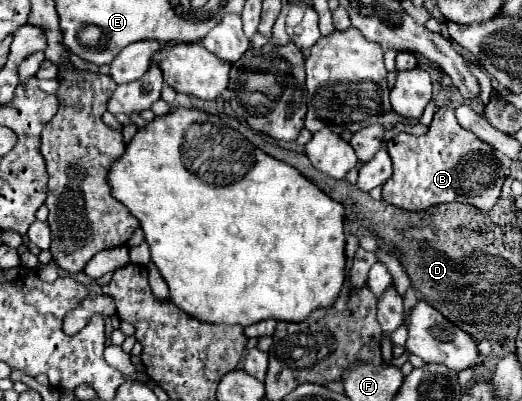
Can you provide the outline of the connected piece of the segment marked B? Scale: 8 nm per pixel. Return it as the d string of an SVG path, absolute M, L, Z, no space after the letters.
M448 106L438 108L424 136L402 132L390 140L388 154L392 158L394 172L382 186L382 198L396 208L426 210L442 202L458 200L480 210L490 210L504 184L504 174L492 154L492 146L464 130L456 120L454 110Z

